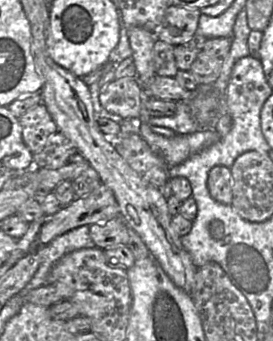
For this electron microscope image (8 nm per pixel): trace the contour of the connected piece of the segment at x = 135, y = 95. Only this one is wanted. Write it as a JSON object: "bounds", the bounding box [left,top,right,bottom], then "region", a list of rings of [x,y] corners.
{"bounds":[99,78,144,119],"region":[[[135,78],[114,79],[100,90],[99,102],[109,113],[123,119],[139,118],[144,92]]]}

